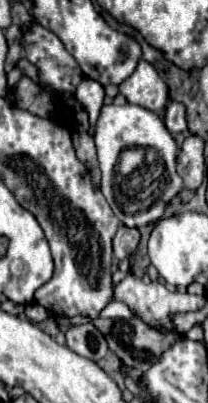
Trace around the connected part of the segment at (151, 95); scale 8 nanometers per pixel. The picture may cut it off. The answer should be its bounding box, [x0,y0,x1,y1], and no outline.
[119,61,169,111]

